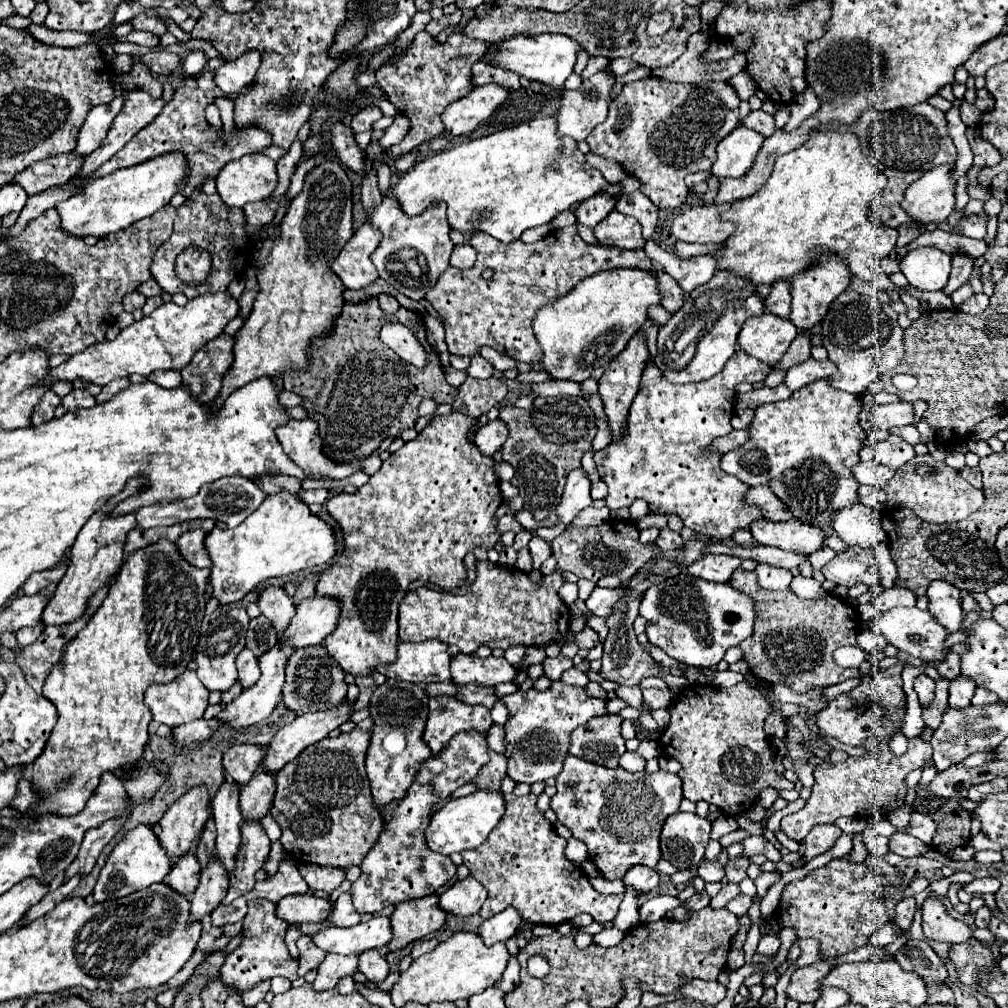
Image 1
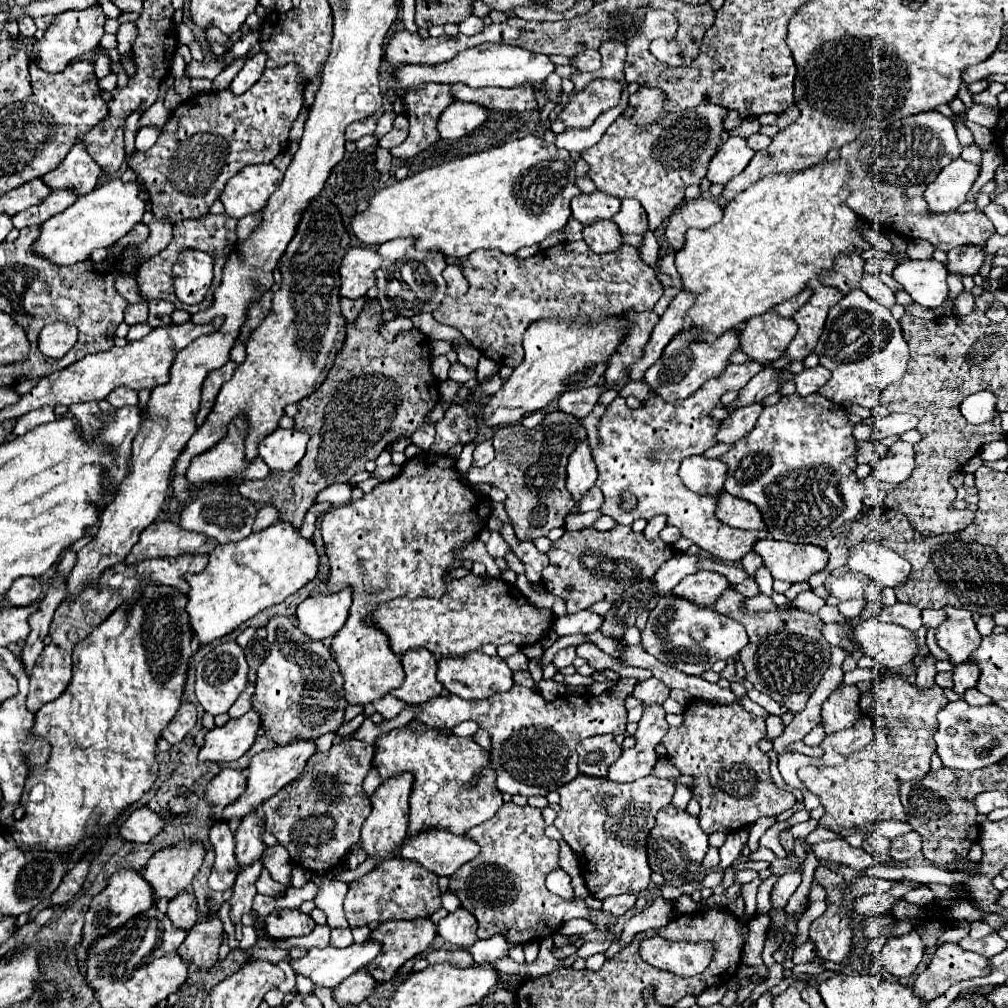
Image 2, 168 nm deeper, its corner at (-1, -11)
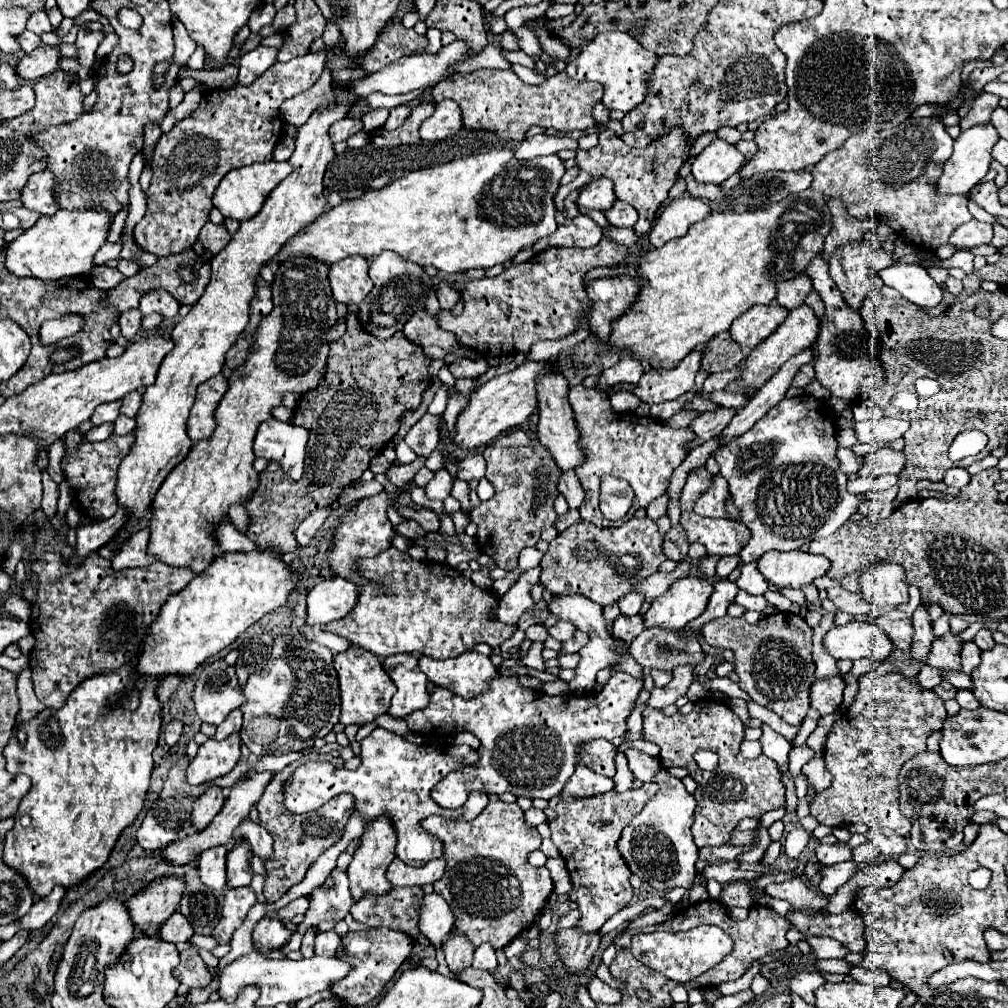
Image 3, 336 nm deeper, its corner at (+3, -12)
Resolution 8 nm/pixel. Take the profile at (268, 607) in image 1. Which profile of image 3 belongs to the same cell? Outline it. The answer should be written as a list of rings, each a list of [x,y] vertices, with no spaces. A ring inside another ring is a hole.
[[[277,636],[273,642],[273,654],[269,658],[267,668],[251,674],[243,692],[247,700],[241,706],[243,728],[239,730],[239,736],[241,742],[257,756],[289,754],[311,748],[317,738],[327,736],[339,722],[339,684],[337,684],[337,672],[333,668],[333,652],[305,638]]]

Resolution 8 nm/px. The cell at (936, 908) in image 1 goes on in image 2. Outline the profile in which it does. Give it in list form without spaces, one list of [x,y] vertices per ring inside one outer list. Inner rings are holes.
[[[941,943],[929,963],[929,967],[915,979],[913,989],[921,995],[923,1001],[931,1001],[945,993],[949,985],[987,975],[989,961],[977,953],[965,951],[957,943]]]

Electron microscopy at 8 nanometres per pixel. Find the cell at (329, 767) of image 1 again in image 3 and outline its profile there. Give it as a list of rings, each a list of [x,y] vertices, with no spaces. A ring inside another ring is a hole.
[[[305,754],[299,760],[295,760],[293,764],[289,764],[287,768],[283,768],[281,772],[277,772],[271,782],[267,784],[261,800],[257,802],[257,810],[259,810],[259,824],[273,836],[273,856],[265,860],[265,888],[263,888],[263,896],[267,904],[277,902],[291,886],[299,884],[305,878],[307,868],[335,842],[341,840],[343,832],[345,832],[345,824],[349,820],[349,816],[353,814],[353,796],[349,794],[341,794],[333,800],[329,800],[327,804],[323,804],[317,812],[311,812],[309,816],[295,816],[285,812],[285,806],[281,804],[281,784],[295,772],[295,768],[301,762],[307,760],[329,760],[333,765],[341,767],[343,760],[331,758],[331,756],[321,756],[321,754]]]

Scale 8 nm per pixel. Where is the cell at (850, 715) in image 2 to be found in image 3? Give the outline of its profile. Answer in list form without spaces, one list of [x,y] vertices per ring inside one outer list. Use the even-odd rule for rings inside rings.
[[[829,676],[829,678],[815,680],[813,686],[809,688],[811,708],[817,710],[821,716],[833,714],[841,706],[843,688],[845,688],[845,682],[839,676]]]

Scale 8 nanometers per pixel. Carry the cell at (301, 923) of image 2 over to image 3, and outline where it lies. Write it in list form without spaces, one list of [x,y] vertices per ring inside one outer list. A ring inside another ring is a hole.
[[[263,918],[255,924],[253,928],[253,944],[255,950],[267,952],[267,950],[279,950],[289,942],[291,930],[283,926],[283,922],[273,920],[273,918]]]

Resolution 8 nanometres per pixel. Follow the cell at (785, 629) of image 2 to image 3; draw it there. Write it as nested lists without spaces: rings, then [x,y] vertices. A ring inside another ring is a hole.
[[[777,612],[773,616],[761,618],[757,624],[747,624],[743,618],[731,618],[723,616],[717,618],[703,628],[703,636],[709,646],[717,648],[729,648],[735,652],[735,668],[739,674],[739,686],[761,706],[773,710],[777,716],[781,716],[787,724],[799,726],[803,718],[809,712],[809,686],[815,680],[815,664],[811,658],[811,626],[797,614]]]

